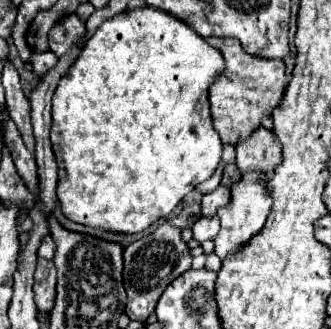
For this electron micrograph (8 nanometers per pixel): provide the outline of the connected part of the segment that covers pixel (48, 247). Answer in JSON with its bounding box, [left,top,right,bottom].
[38,235,56,259]

